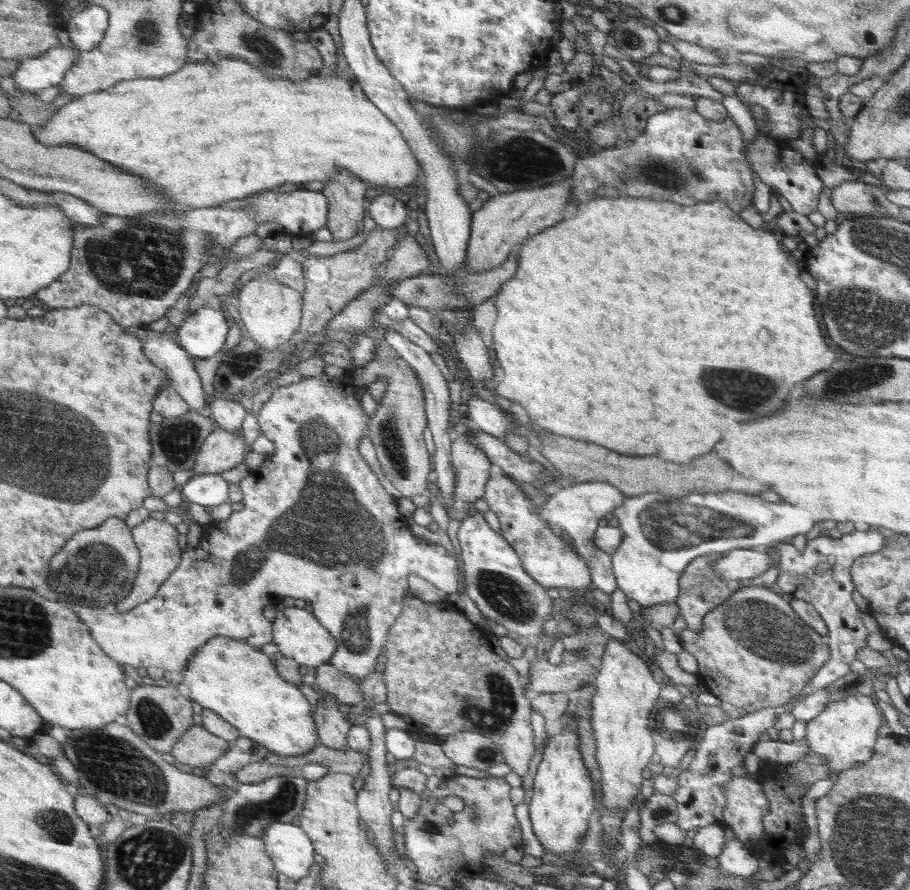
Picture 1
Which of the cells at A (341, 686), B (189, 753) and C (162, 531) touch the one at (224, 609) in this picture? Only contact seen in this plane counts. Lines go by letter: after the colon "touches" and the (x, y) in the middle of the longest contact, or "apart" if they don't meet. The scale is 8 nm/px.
A: touches (346, 673)
B: apart
C: touches (146, 600)

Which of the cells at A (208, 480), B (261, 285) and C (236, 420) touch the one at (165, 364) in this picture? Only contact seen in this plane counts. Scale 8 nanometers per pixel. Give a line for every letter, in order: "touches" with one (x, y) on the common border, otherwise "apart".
A: apart
B: apart
C: touches (207, 404)

